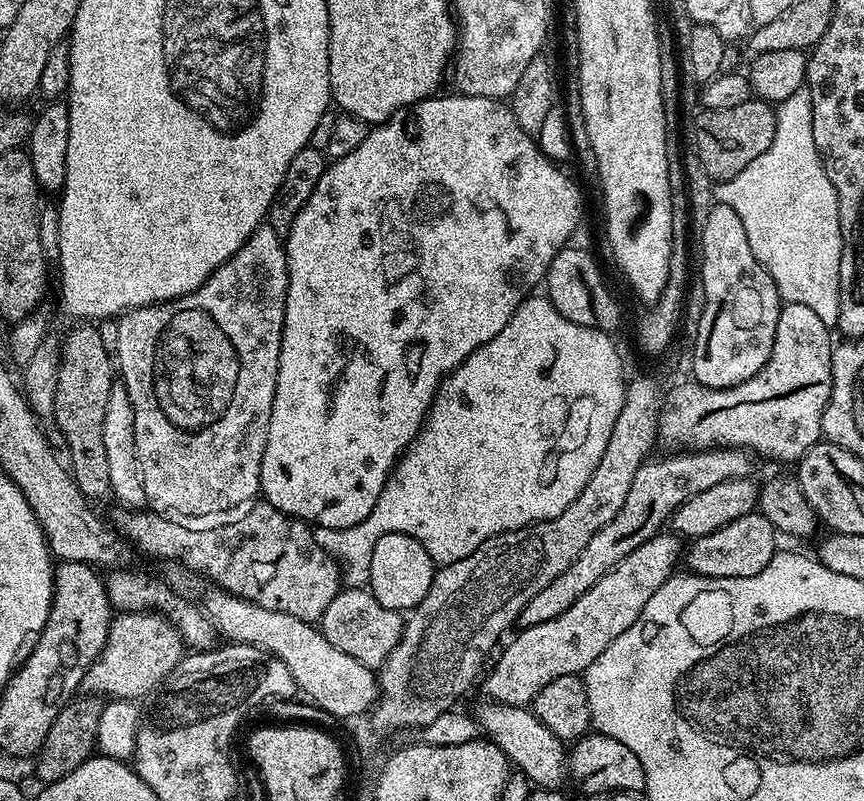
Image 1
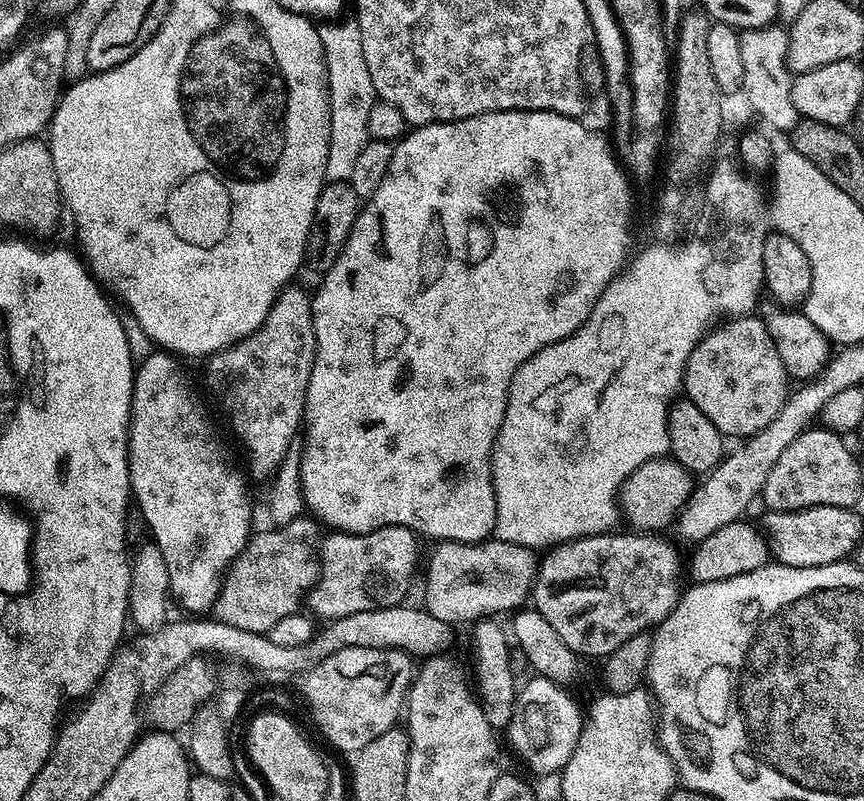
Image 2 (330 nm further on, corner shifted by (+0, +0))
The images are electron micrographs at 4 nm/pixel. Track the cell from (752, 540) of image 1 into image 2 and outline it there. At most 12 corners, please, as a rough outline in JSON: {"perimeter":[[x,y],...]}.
{"perimeter":[[660,534],[583,536],[530,597],[577,656],[608,657],[682,595]]}

